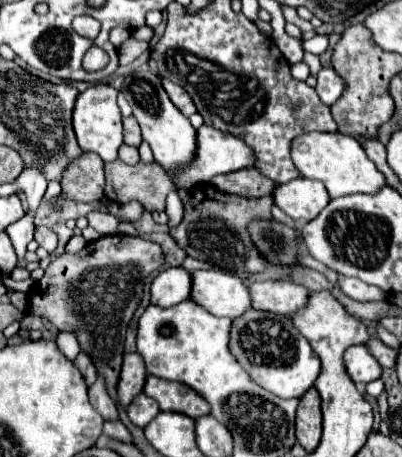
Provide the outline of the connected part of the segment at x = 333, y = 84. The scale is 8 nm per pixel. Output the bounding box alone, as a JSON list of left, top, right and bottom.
[316,69,344,105]

